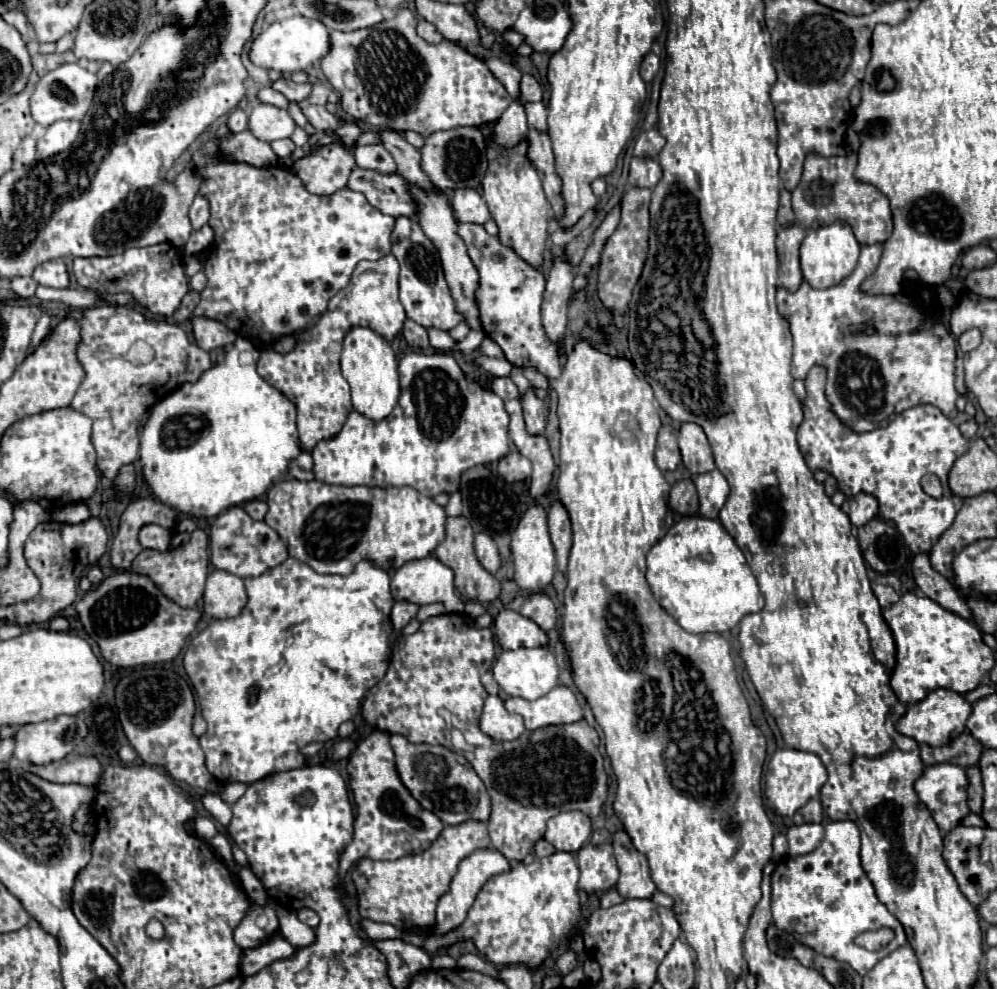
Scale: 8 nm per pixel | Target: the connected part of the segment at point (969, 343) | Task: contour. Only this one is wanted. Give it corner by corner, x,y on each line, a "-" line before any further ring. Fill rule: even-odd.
971,328
971,330
963,332
957,342
959,342
959,350
961,350
963,354
965,354
965,352
971,352
971,350
975,350
975,348
981,344
981,332
979,332
977,328

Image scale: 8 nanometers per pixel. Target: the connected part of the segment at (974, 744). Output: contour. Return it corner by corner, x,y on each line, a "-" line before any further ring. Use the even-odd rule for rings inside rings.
963,732
961,736
957,736
955,740
951,740
945,746
939,746
939,748
921,744
919,752
921,752
921,760
923,760
925,766
939,764
939,762
949,762
949,764
969,768
969,766
975,766
979,762
981,742
975,740
971,734

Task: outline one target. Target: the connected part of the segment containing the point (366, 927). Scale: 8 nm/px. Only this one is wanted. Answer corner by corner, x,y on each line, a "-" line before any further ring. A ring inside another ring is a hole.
361,920
359,922
361,930
371,938
371,940
391,940
391,938
399,938
399,930
391,924
379,924
373,920

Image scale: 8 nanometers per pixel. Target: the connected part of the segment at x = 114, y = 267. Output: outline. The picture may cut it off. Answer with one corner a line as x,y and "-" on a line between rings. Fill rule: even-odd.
169,242
145,248
129,248
117,256
75,258
73,272
83,288
95,290
99,294
131,292
145,310
163,318
171,318
175,308
179,308
183,296
189,292
189,278
185,276
183,254

